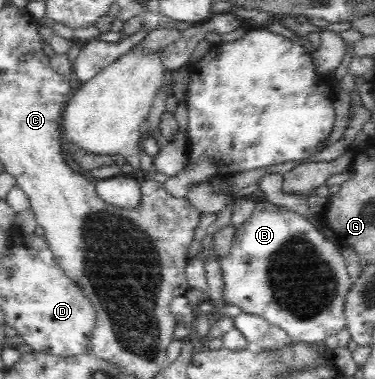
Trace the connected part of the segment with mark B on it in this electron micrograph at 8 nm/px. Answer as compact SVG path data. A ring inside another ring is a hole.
M257 197L254 215L237 229L232 251L230 251L230 254L222 256L219 262L223 271L223 283L225 283L223 285L223 294L226 298L226 302L231 306L238 306L243 313L258 315L266 322L280 327L280 329L283 329L288 334L291 342L320 345L326 337L336 335L340 329L346 327L346 296L350 291L351 282L348 277L348 270L346 269L346 260L342 255L339 245L320 224L318 225L313 221L310 222L308 219L304 219L302 215L294 213L294 211L287 211L283 208L279 208L275 204L264 203L264 205L262 205L262 203L259 203L259 197Z

